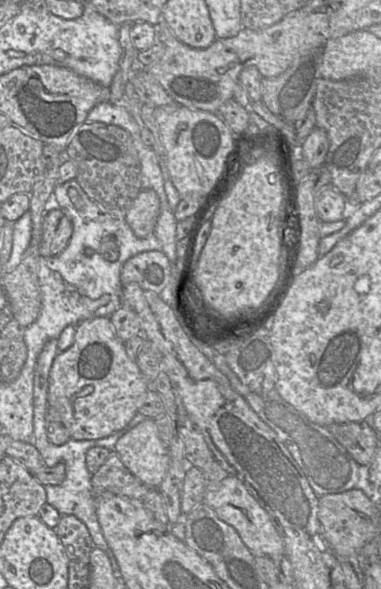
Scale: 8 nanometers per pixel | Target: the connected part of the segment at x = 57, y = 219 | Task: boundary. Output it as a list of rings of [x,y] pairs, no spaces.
[[[48,208],[43,217],[40,255],[51,257],[60,254],[67,247],[72,233],[69,217],[60,208]]]

